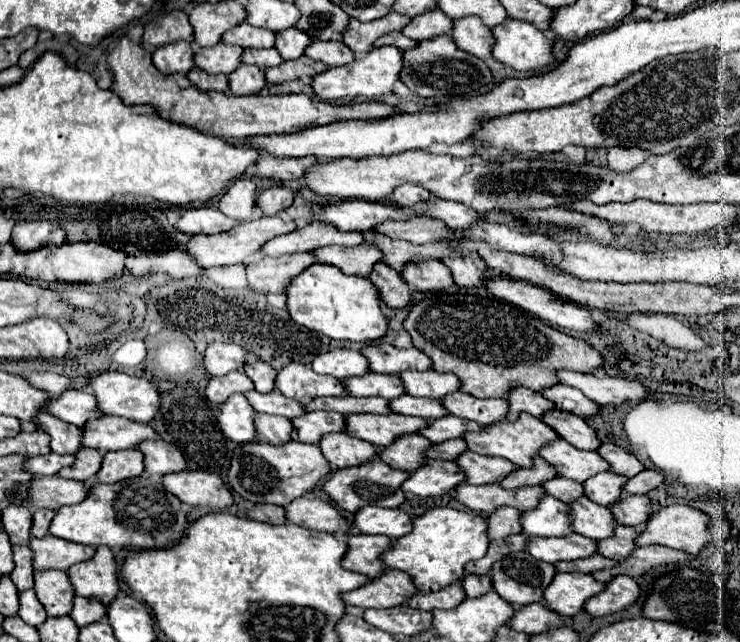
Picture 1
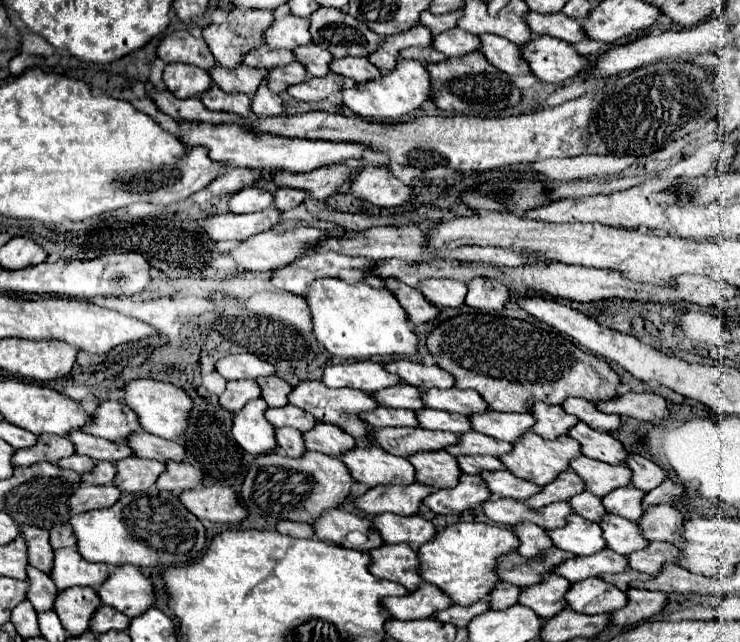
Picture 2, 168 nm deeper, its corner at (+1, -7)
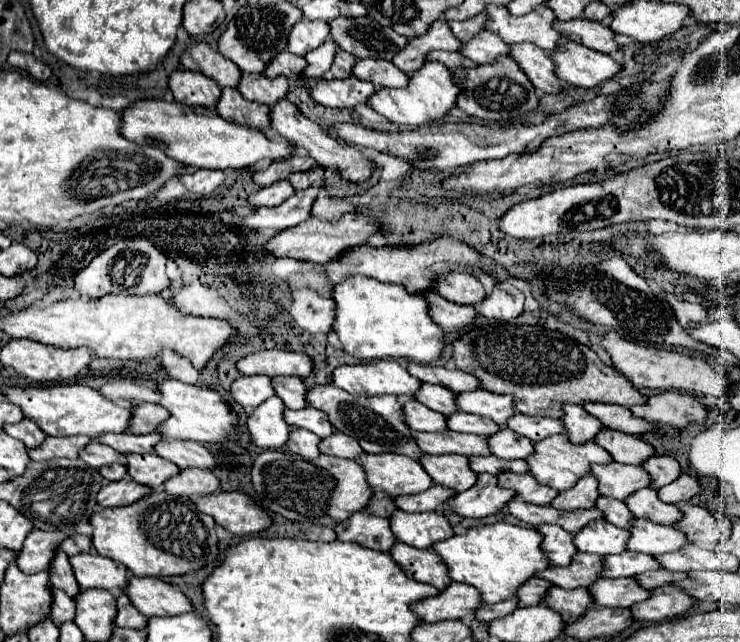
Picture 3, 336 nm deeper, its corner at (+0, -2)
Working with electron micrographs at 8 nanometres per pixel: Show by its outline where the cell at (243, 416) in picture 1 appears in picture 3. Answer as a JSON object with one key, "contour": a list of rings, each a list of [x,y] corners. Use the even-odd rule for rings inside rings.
{"contour":[[[273,395],[265,403],[261,403],[253,411],[253,415],[249,415],[247,427],[255,445],[263,449],[279,449],[287,443],[291,425],[285,423],[283,411],[285,411],[283,401],[277,395]]]}

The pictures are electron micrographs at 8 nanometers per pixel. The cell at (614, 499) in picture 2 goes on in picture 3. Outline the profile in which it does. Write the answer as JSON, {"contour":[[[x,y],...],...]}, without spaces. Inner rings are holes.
{"contour":[[[645,487],[643,491],[637,491],[637,495],[631,495],[631,499],[625,501],[627,507],[639,517],[639,519],[649,519],[661,525],[673,525],[677,523],[683,513],[677,505],[667,505],[657,497],[657,491],[651,487]]]}

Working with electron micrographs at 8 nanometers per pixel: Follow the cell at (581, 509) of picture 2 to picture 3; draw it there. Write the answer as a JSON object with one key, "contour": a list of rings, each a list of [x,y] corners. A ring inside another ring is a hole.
{"contour":[[[599,497],[597,509],[605,511],[605,519],[621,529],[629,529],[631,521],[635,519],[635,515],[627,509],[627,505],[623,501],[617,501],[611,497]]]}

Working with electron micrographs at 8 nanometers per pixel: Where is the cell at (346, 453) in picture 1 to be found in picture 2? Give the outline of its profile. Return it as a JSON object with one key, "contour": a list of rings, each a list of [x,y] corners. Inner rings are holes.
{"contour":[[[378,446],[352,448],[340,454],[342,464],[348,468],[356,482],[366,486],[378,484],[412,484],[414,468],[406,458],[388,454]]]}

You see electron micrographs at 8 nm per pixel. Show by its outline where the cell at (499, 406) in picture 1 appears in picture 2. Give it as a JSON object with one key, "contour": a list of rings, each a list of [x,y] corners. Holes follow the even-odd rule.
{"contour":[[[476,412],[470,414],[470,424],[476,432],[482,432],[486,436],[504,440],[504,442],[516,442],[524,432],[530,430],[534,424],[532,414],[522,412],[522,414],[506,414],[506,412]]]}

